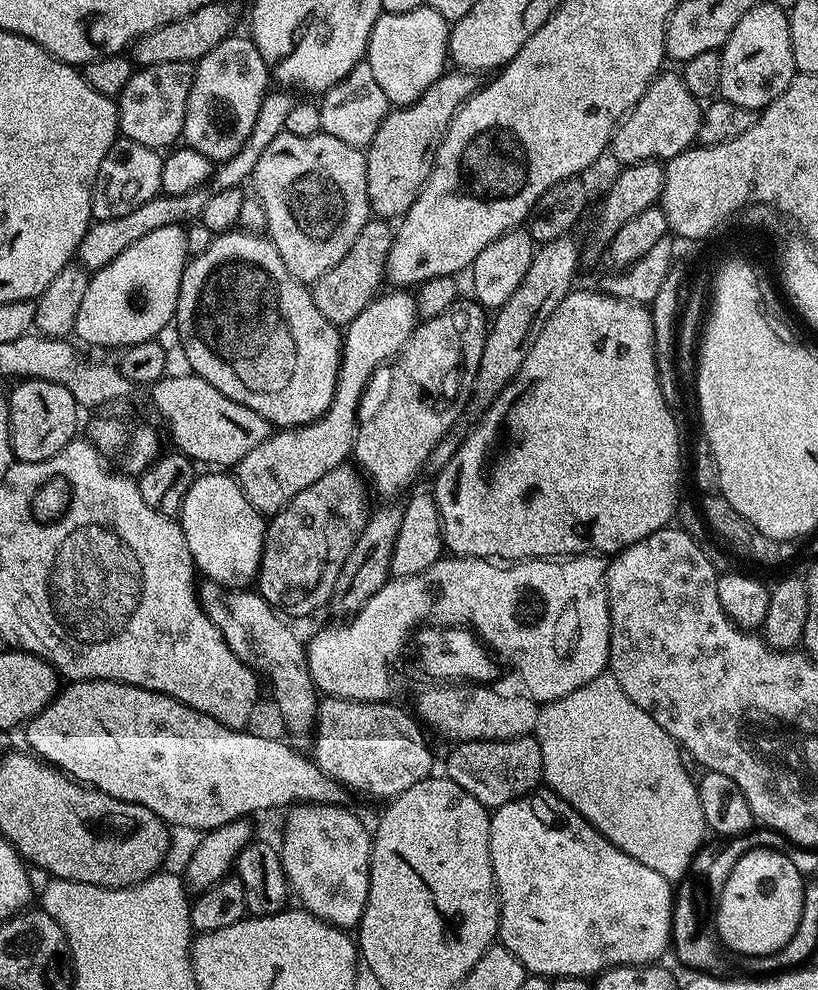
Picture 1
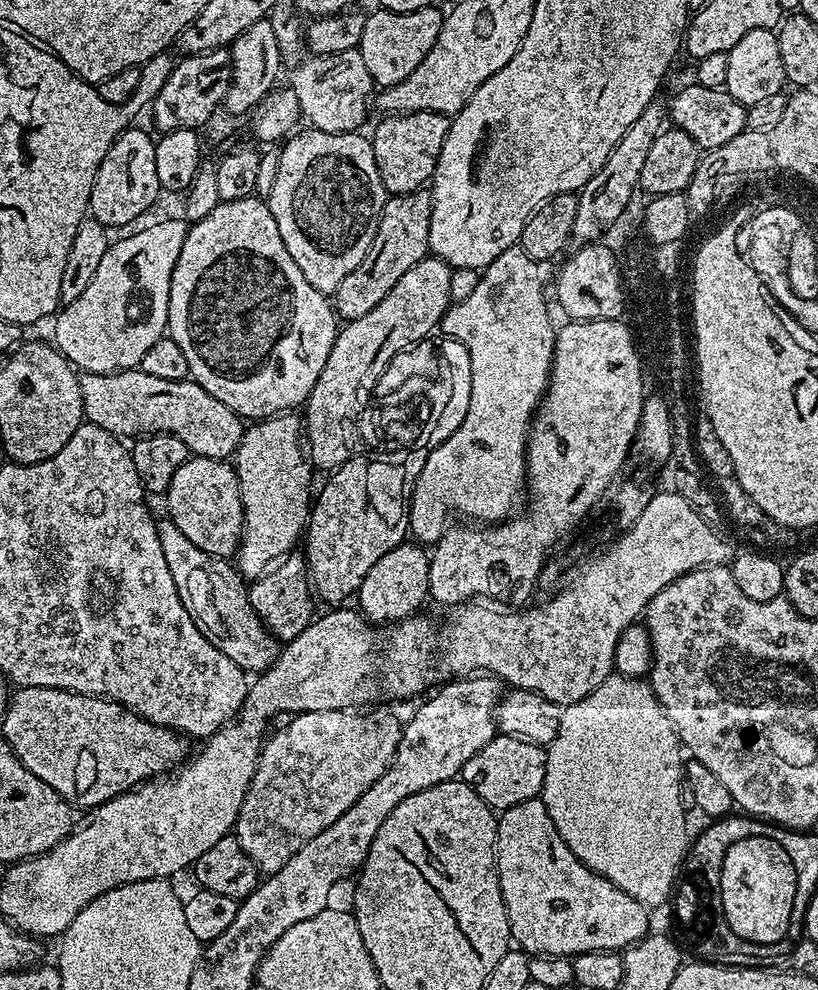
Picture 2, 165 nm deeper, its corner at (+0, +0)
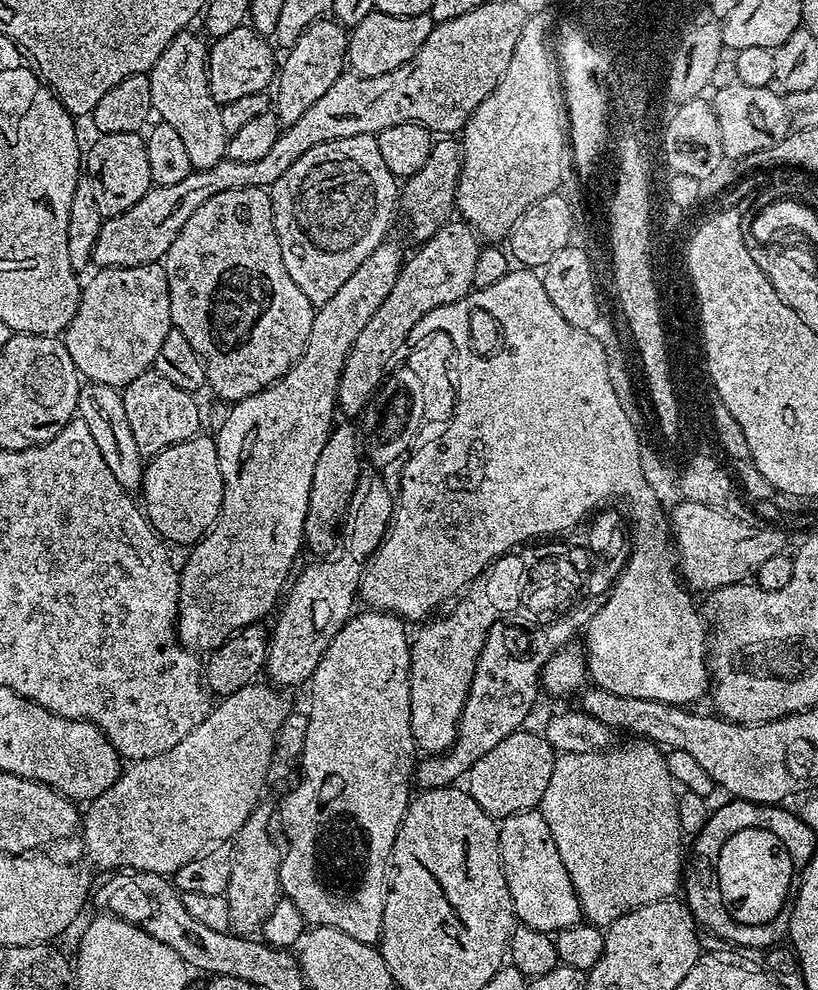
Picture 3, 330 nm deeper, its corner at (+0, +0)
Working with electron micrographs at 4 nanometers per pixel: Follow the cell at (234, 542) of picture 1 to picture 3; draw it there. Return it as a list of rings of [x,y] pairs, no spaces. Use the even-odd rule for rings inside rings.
[[[198,434],[193,440],[187,440],[162,450],[157,456],[153,456],[147,461],[144,469],[142,511],[147,516],[149,524],[156,529],[156,535],[173,545],[176,543],[191,546],[203,536],[207,536],[208,530],[215,524],[222,506],[224,483],[222,482],[222,470],[218,466],[216,441],[211,435],[204,435]]]

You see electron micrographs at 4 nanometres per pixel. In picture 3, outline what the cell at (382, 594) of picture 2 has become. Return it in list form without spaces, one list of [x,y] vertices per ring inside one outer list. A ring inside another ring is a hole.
[[[364,610],[368,612],[357,611],[345,624],[342,630],[338,630],[338,634],[334,634],[334,642],[330,642],[330,646],[326,646],[326,654],[322,654],[322,658],[318,662],[318,666],[314,670],[310,681],[310,689],[312,688],[312,709],[307,709],[308,729],[306,730],[306,740],[303,750],[298,757],[300,764],[300,781],[297,782],[296,788],[292,788],[284,796],[284,801],[280,804],[280,812],[278,808],[278,824],[284,827],[284,836],[288,839],[288,848],[283,849],[280,858],[280,891],[283,895],[294,904],[301,912],[302,918],[309,925],[319,926],[322,928],[333,928],[334,930],[342,930],[342,934],[350,934],[350,938],[358,938],[358,942],[366,942],[367,944],[379,945],[380,935],[382,934],[382,914],[386,906],[386,898],[390,887],[390,861],[392,851],[394,850],[394,838],[398,834],[398,826],[402,826],[402,818],[408,809],[408,802],[414,795],[414,760],[412,764],[412,755],[417,755],[416,740],[412,736],[412,727],[410,726],[410,662],[412,661],[412,650],[410,647],[410,632],[407,632],[405,621],[397,616],[395,612],[385,612],[383,610]]]

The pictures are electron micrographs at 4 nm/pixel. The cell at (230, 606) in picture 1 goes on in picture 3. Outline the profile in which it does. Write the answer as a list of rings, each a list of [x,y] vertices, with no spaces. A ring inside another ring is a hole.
[[[85,383],[80,389],[78,398],[78,416],[90,426],[90,435],[98,445],[98,451],[106,461],[110,474],[129,494],[141,491],[144,482],[145,457],[138,454],[138,446],[134,443],[134,434],[130,430],[130,422],[126,422],[126,406],[123,395],[117,389],[105,384]]]

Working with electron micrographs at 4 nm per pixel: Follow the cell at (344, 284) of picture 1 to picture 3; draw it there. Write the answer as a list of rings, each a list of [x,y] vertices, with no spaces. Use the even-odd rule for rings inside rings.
[[[437,139],[430,150],[430,158],[426,158],[426,166],[422,166],[418,174],[407,177],[403,183],[398,194],[398,210],[401,217],[410,220],[410,230],[416,242],[429,240],[431,236],[438,234],[438,230],[442,230],[442,226],[446,226],[449,220],[453,219],[463,161],[462,144],[459,139]]]

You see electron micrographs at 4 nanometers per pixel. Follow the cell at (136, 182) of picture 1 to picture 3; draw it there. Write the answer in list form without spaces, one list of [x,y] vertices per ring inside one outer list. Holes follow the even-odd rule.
[[[140,132],[100,134],[95,138],[92,149],[86,152],[86,174],[94,182],[98,210],[106,218],[117,216],[130,210],[138,198],[154,187],[150,178],[150,157],[146,154],[148,142]]]

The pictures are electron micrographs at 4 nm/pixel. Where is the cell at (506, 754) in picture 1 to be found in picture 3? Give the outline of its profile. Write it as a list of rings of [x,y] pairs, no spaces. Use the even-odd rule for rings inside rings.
[[[521,730],[502,738],[494,750],[482,754],[482,758],[474,762],[467,774],[466,790],[474,802],[486,810],[488,816],[503,818],[519,812],[531,812],[540,807],[558,753],[539,731],[528,731]]]

